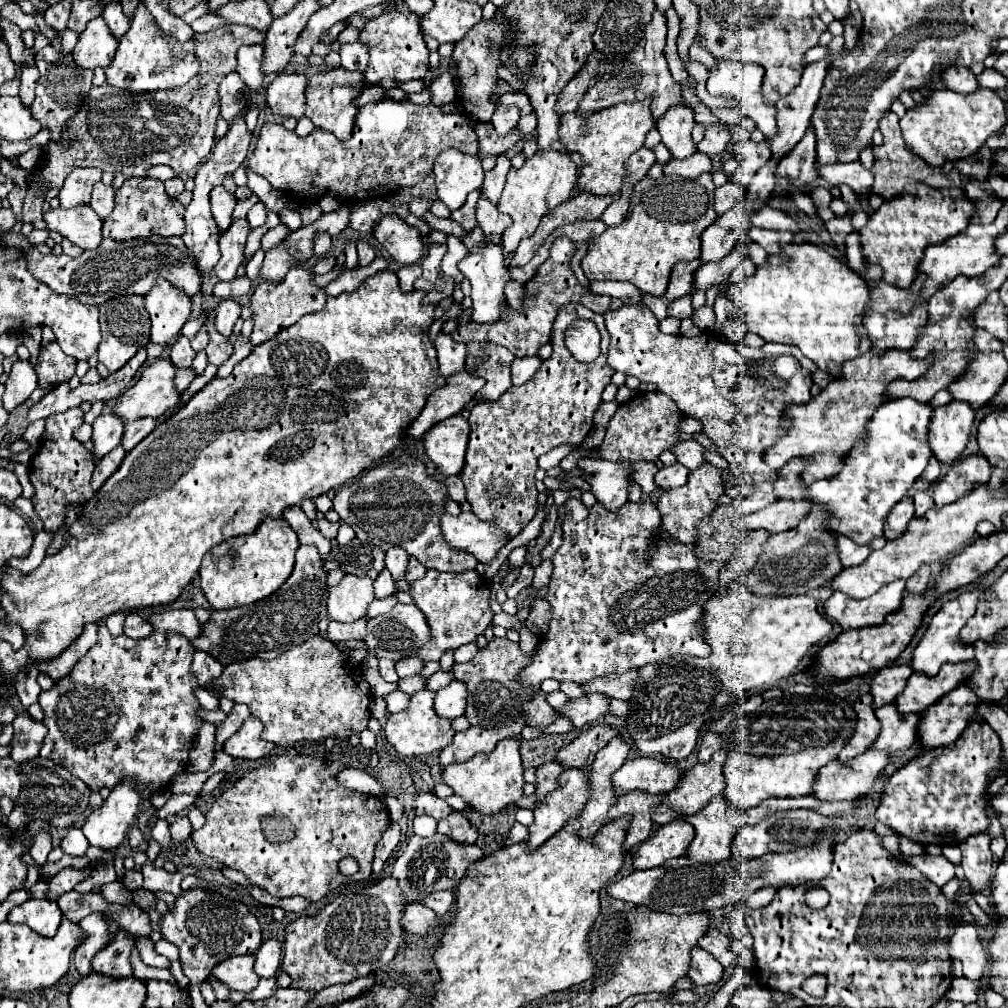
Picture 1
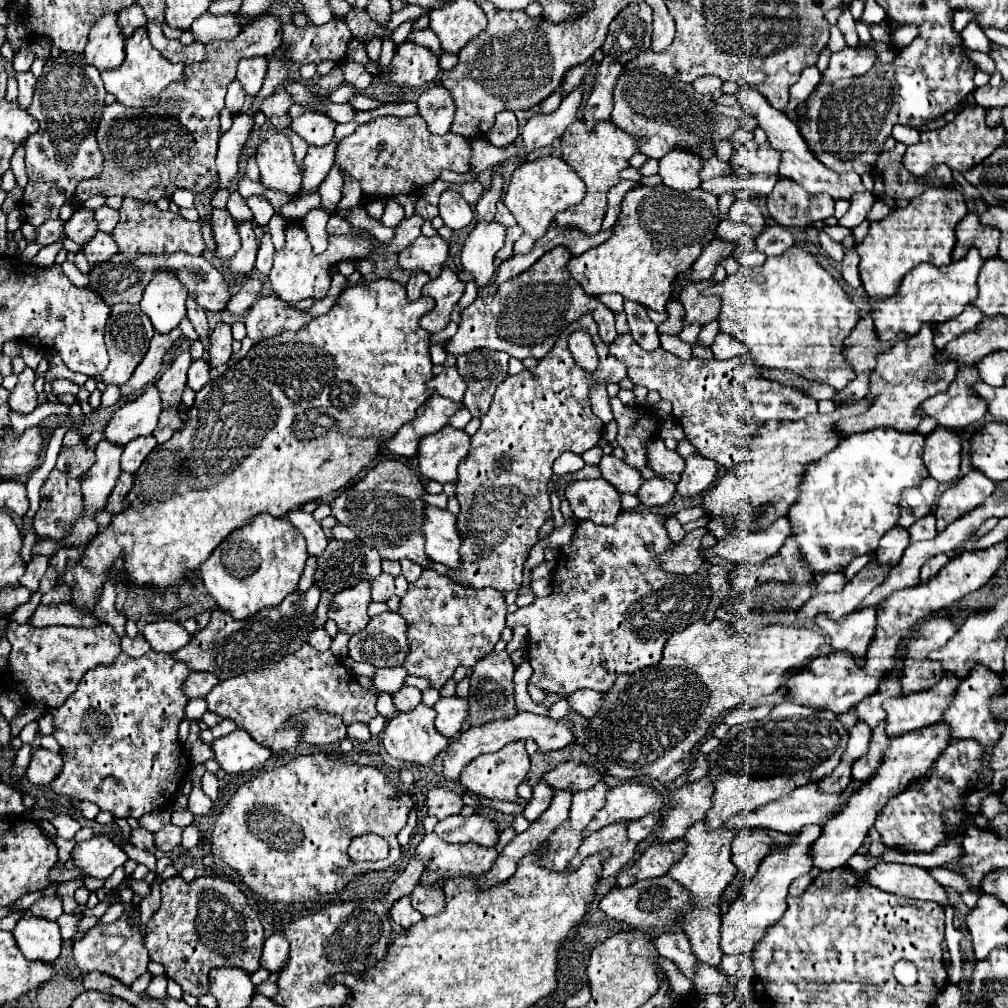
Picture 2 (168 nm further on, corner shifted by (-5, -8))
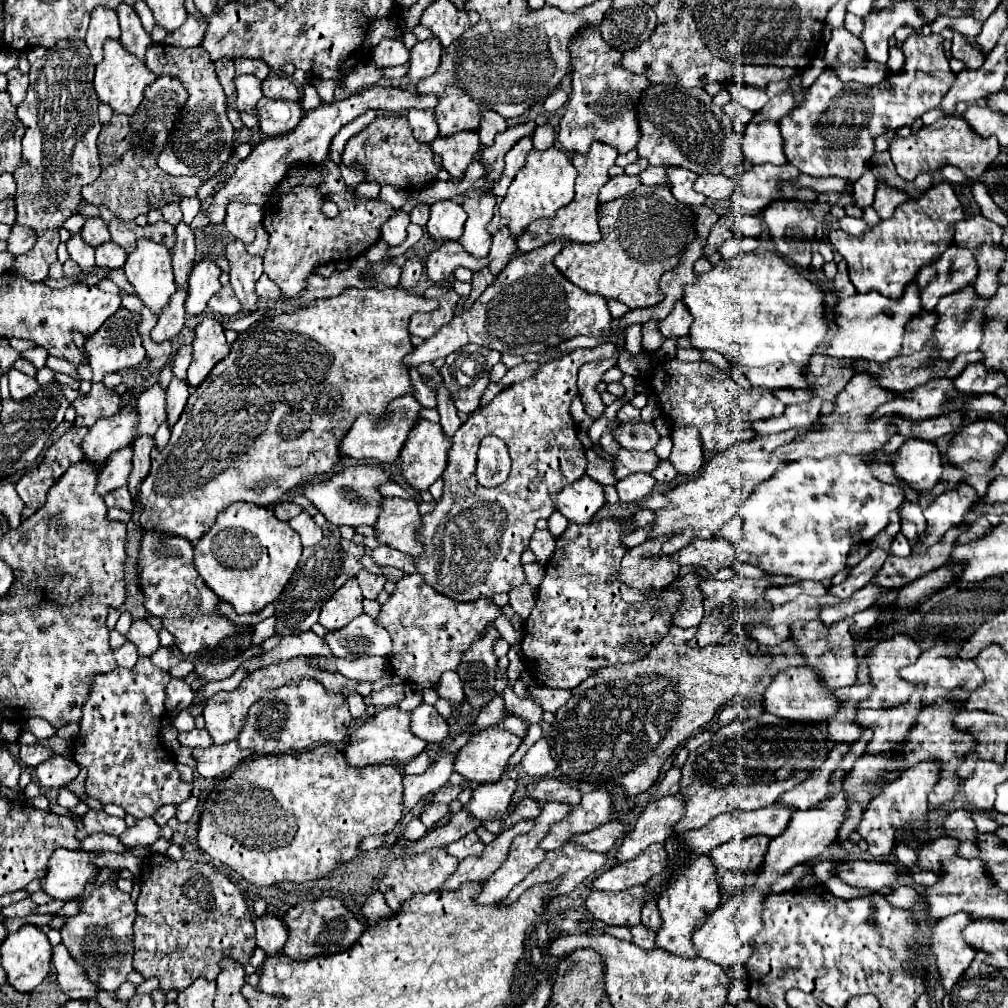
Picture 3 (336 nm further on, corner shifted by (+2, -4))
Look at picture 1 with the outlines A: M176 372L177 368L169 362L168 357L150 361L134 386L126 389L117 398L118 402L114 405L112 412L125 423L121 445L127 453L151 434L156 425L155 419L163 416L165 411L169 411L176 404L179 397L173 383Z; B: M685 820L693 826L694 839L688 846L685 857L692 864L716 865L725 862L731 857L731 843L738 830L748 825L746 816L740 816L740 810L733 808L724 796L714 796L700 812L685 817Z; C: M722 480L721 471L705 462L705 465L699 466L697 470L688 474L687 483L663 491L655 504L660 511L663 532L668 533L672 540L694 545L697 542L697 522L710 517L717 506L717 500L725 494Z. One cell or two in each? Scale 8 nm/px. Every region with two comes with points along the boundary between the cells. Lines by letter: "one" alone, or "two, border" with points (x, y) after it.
A: two, border (155, 418), (142, 417), (125, 423)
B: one
C: one

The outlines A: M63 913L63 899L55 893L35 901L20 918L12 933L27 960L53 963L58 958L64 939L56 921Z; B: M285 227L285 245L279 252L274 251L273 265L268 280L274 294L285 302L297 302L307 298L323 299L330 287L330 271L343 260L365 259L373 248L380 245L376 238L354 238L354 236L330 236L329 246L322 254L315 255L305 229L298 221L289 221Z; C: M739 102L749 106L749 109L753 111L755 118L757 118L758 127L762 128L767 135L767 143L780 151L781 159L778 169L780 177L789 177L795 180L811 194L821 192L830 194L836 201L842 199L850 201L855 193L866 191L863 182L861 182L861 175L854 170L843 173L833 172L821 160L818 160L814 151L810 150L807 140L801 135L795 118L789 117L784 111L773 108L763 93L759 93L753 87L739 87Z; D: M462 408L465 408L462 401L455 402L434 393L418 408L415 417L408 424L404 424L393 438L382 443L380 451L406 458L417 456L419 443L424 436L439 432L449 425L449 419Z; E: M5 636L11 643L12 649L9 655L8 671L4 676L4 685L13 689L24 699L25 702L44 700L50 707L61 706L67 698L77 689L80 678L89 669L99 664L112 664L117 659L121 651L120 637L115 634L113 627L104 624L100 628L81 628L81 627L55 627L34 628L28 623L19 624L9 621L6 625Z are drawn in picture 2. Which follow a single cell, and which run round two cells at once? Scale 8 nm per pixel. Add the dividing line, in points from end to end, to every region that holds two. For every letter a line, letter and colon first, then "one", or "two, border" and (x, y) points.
A: two, border (28, 913), (36, 917), (55, 921)
B: one
C: one
D: one
E: one

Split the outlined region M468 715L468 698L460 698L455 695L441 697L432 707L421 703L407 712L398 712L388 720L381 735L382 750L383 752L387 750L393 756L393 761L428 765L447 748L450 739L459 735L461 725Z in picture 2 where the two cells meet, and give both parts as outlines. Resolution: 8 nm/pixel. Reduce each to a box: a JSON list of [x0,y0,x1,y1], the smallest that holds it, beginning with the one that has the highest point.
[[435,696,469,739],[381,703,450,765]]

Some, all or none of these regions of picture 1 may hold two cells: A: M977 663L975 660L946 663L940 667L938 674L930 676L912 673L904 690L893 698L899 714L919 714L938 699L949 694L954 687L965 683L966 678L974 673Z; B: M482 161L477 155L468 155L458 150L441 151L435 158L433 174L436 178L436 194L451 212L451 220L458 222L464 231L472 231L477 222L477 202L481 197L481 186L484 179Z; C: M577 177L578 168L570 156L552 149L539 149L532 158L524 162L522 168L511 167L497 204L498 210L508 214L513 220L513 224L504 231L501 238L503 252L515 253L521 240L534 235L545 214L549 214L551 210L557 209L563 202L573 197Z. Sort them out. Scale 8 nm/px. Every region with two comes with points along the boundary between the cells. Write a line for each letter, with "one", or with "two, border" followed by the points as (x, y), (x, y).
A: one
B: two, border (480, 189), (474, 189), (466, 197), (465, 202), (452, 211)
C: one

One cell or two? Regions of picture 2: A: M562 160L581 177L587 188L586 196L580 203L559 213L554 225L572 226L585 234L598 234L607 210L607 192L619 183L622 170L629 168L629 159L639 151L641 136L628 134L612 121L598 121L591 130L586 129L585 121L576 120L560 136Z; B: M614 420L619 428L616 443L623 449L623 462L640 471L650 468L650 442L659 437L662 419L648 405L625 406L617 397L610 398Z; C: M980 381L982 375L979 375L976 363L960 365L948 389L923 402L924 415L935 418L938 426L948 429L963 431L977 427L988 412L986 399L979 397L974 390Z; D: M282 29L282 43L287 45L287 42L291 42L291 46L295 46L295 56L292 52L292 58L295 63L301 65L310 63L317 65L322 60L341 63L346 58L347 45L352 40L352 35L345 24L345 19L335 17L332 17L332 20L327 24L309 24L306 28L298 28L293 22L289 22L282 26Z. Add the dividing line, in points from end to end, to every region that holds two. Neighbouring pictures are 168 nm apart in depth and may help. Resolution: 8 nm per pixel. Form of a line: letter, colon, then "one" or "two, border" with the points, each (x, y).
A: one
B: one
C: one
D: one

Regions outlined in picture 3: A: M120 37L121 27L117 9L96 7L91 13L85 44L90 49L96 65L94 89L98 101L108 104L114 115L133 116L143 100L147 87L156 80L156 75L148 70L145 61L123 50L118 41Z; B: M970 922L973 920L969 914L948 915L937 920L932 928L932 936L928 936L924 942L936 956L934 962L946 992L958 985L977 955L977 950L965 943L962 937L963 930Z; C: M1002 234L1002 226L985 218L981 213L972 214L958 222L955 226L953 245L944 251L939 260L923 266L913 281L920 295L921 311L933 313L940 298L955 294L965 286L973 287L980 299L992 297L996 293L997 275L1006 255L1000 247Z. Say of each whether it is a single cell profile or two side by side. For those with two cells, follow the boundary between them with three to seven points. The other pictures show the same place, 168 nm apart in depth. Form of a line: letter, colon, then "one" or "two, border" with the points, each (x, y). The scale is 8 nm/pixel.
A: two, border (117, 40), (115, 38), (108, 38), (103, 43), (102, 58), (96, 65)
B: one
C: two, border (953, 245), (967, 247), (972, 251), (976, 262), (976, 275), (971, 286)

